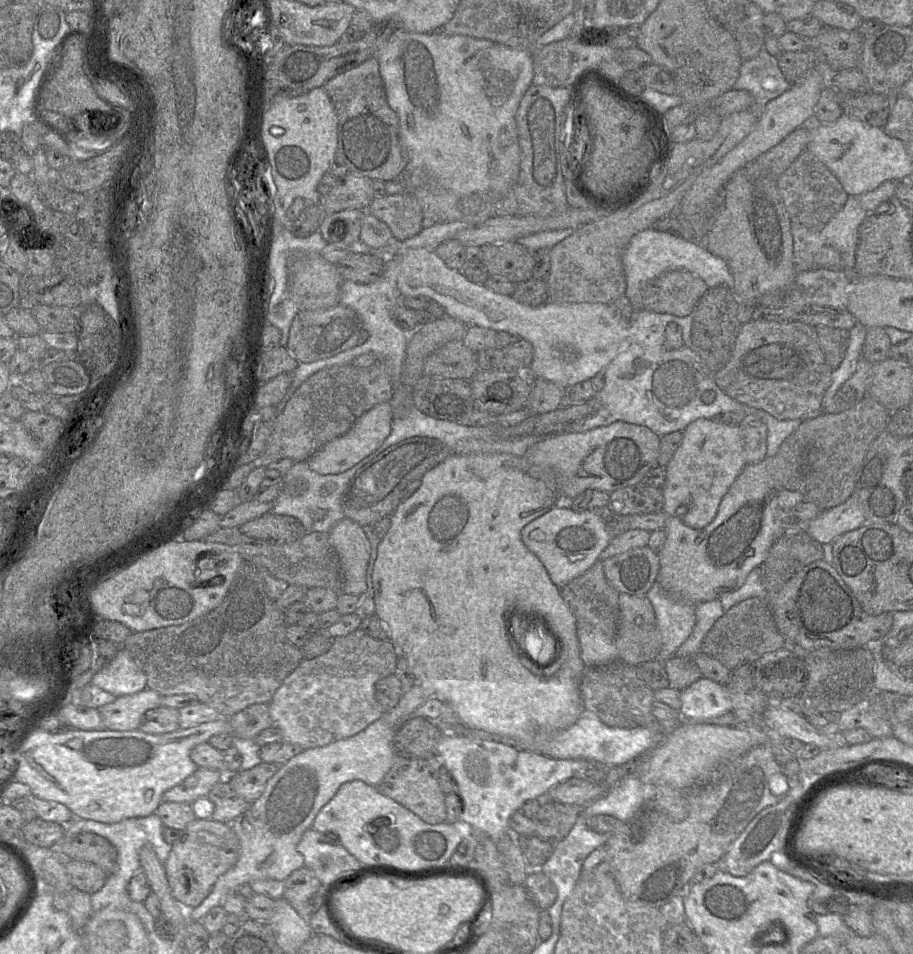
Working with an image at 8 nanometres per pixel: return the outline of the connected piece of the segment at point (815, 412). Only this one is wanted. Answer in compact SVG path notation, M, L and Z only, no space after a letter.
M751 320L744 323L739 328L731 355L725 366L714 374L716 385L732 399L745 404L749 407L765 411L778 420L806 420L818 416L823 413L822 399L826 390L831 384L832 369L827 365L822 348L819 344L815 328L801 322L796 321L775 321L775 320Z

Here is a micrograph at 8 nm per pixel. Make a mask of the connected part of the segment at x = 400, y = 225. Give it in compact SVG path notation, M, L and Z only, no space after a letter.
M409 192L374 197L367 212L384 222L395 240L406 240L424 227L422 210Z

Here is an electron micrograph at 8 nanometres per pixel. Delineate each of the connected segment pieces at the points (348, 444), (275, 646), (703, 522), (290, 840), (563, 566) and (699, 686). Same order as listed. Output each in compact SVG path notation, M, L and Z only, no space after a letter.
M391 402L376 405L363 414L352 428L344 435L330 441L311 455L306 461L311 470L318 474L340 474L354 467L376 449L378 449L391 432L393 407Z
M244 560L244 565L237 573L236 578L230 586L225 598L217 607L202 616L180 625L133 632L129 637L127 637L120 647L126 649L145 672L147 679L146 687L148 689L156 691L161 696L180 694L194 695L196 696L198 702L215 709L221 714L222 717L230 718L234 714L253 704L269 703L285 678L292 671L294 671L304 659L301 649L290 643L286 637L287 624L285 622L284 612L285 611L279 609L276 602L267 595L265 584L263 579L260 577L258 568L245 562Z
M706 418L691 422L683 431L679 448L665 467L666 481L661 488L663 511L691 528L706 527L715 518L722 498L746 464L739 426Z
M378 719L364 730L349 738L334 741L325 746L304 749L285 764L267 782L262 795L247 810L230 824L239 840L240 853L236 864L221 875L209 895L195 908L186 909L190 921L201 921L214 907L222 906L226 896L238 885L250 884L254 880L273 879L285 881L294 871L304 867L304 858L297 850L303 833L311 828L319 811L335 796L340 786L353 780L378 787L395 762L392 742L396 730L383 719Z
M555 506L529 522L523 527L521 538L558 588L564 587L592 567L612 539L607 524L593 511L576 511L568 506Z
M701 677L680 691L680 715L686 722L705 722L731 712L732 703L724 685Z

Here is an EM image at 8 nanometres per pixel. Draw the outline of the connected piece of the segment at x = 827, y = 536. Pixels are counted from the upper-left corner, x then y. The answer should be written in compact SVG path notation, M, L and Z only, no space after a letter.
M853 494L842 504L824 510L810 522L806 532L821 544L831 544L840 535L865 525L864 512Z

